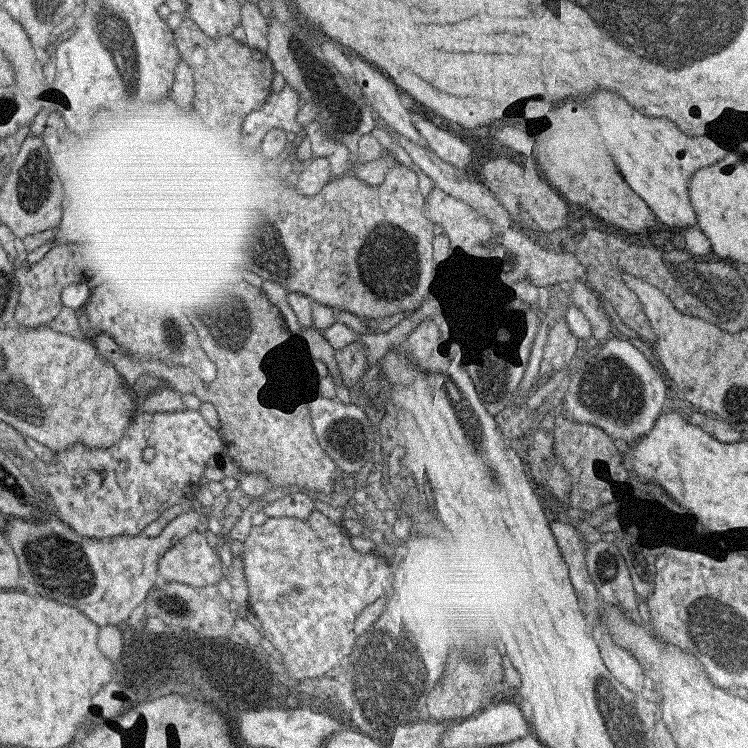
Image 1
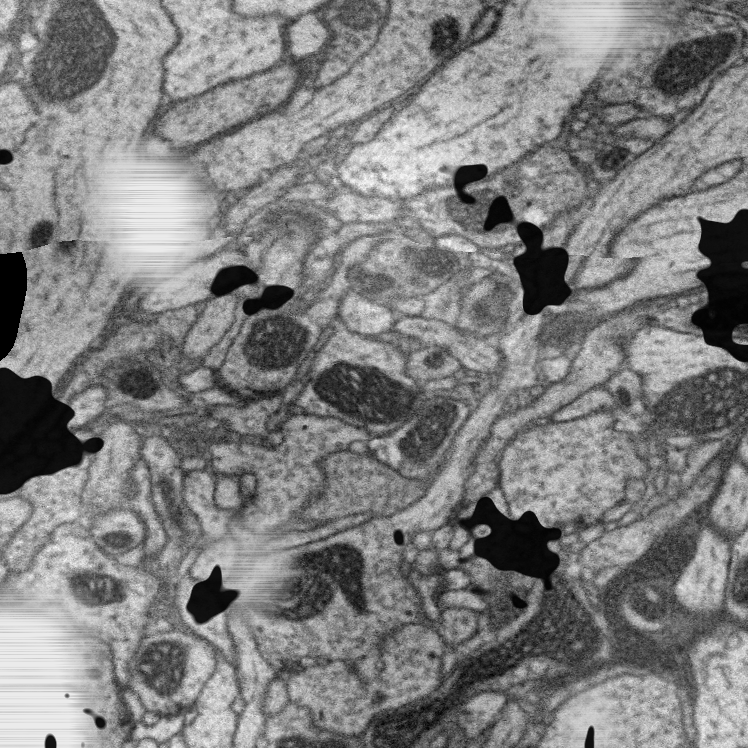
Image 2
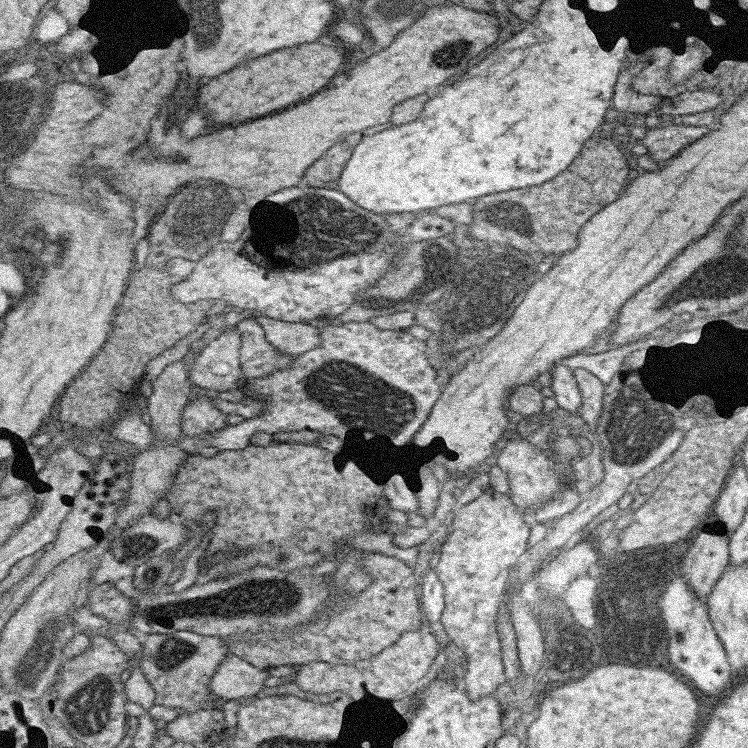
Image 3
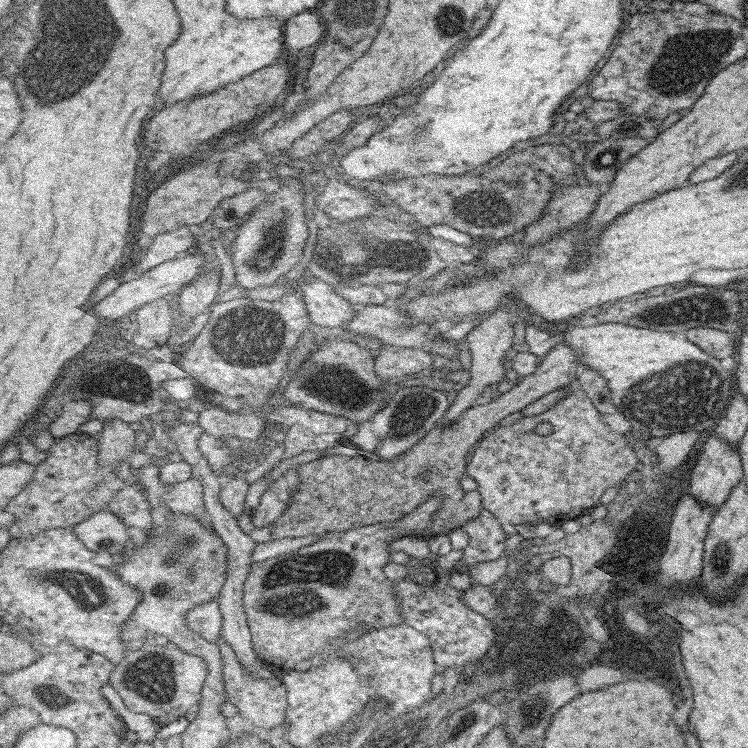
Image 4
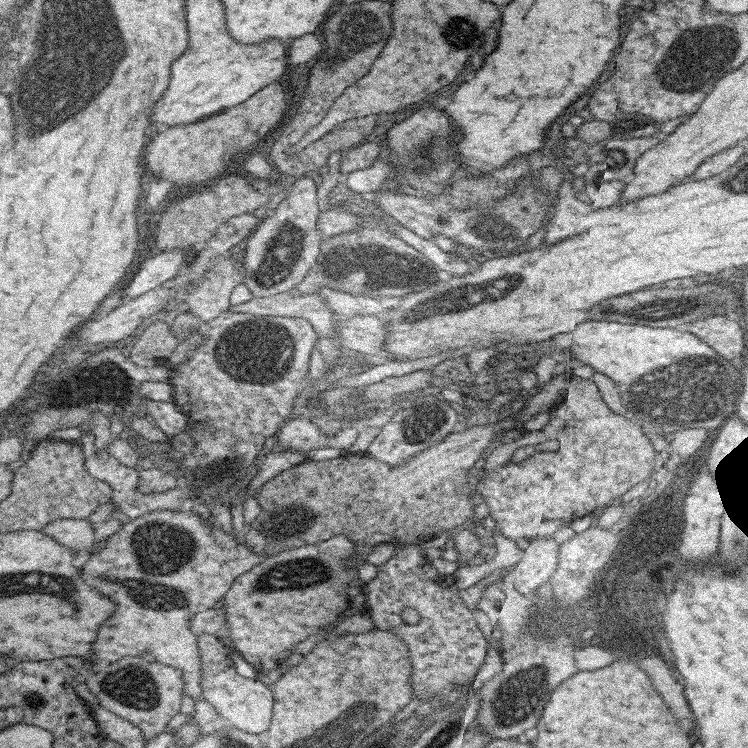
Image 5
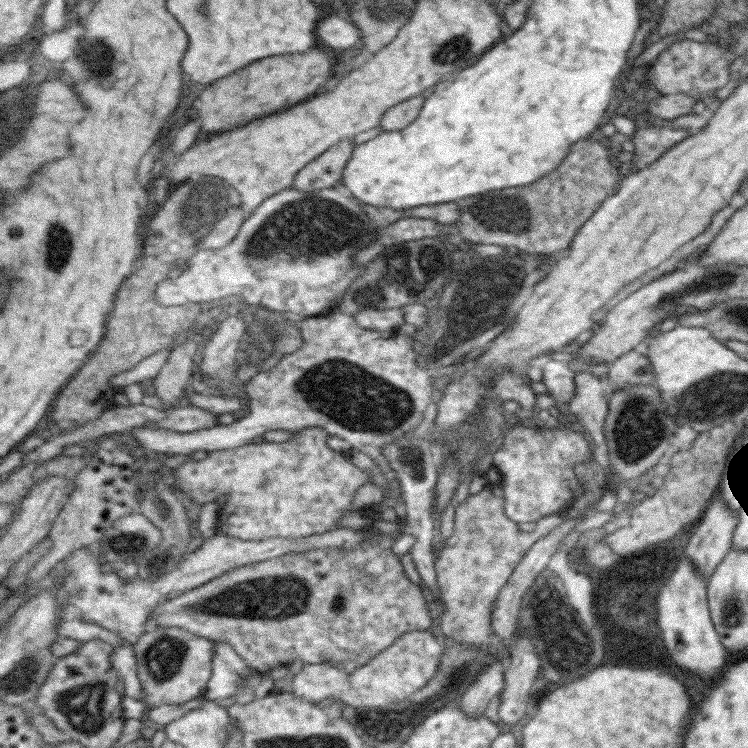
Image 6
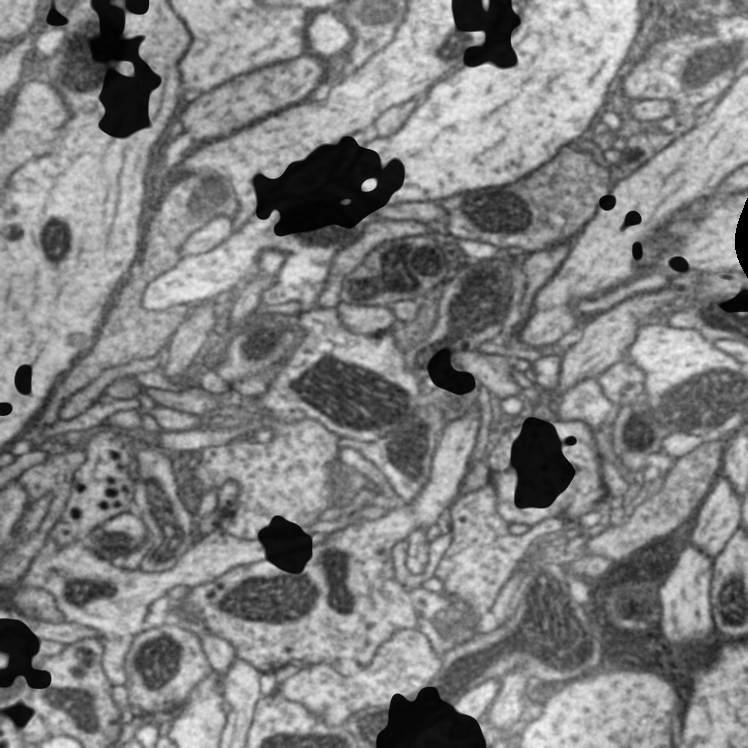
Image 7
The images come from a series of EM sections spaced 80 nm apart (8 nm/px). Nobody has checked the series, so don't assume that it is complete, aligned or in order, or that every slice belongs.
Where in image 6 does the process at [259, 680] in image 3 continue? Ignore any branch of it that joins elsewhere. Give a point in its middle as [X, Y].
[230, 670]

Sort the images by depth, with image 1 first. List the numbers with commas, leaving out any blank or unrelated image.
1, 5, 4, 2, 7, 6, 3

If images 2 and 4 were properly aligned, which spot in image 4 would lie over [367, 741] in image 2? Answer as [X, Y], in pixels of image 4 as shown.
[364, 747]

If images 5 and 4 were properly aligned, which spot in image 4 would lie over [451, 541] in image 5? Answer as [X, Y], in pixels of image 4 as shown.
[465, 536]

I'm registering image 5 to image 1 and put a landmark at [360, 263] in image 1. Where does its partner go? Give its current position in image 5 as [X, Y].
[250, 380]

